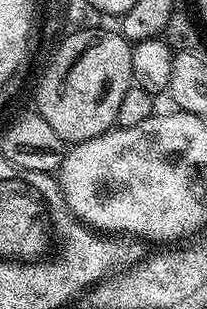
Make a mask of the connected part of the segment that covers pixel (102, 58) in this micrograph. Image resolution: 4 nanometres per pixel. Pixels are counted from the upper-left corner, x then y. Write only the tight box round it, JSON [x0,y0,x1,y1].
[35,27,134,145]

